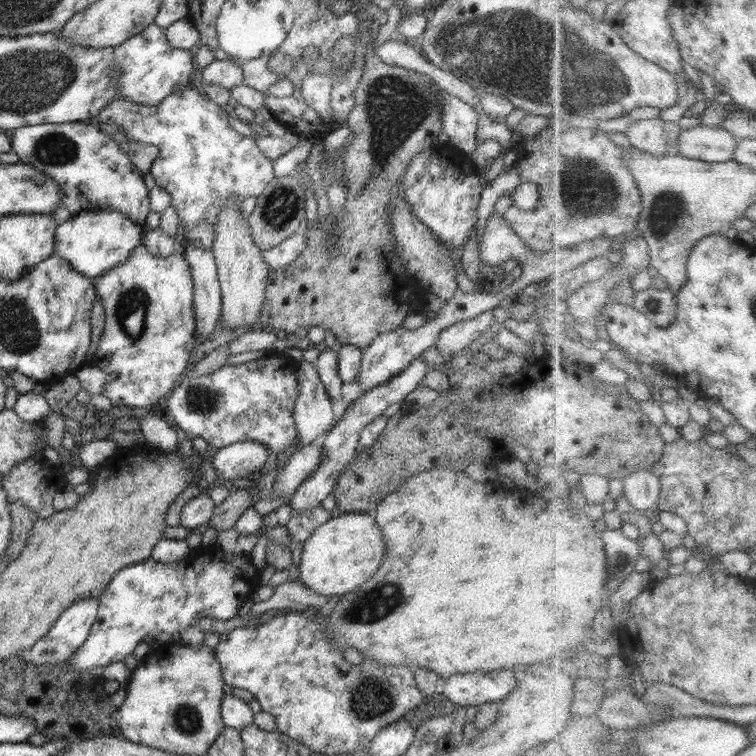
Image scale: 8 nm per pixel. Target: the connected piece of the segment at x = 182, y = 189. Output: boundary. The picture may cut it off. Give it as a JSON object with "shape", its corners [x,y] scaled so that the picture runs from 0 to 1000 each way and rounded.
{"shape":[[[247,111],[238,122],[228,123],[206,140],[181,139],[169,131],[153,130],[138,140],[130,159],[135,164],[151,164],[160,169],[169,187],[209,194],[209,206],[196,228],[204,234],[205,243],[228,259],[226,271],[233,276],[246,307],[265,292],[275,292],[282,302],[286,299],[291,274],[302,266],[302,261],[317,263],[317,267],[329,259],[341,261],[364,234],[361,213],[349,206],[340,187],[306,169],[303,156],[307,152],[304,146],[288,140],[278,131],[267,130],[265,122]]]}

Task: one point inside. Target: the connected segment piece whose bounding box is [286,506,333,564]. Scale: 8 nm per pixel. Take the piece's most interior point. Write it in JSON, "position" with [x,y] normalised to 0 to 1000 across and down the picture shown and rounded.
{"position":[398,696]}

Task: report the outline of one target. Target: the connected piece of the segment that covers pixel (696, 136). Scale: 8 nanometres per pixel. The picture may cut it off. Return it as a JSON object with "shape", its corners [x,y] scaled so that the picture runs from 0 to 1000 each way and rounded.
{"shape":[[[923,165],[903,172],[899,202],[907,209],[956,216],[974,212],[974,202],[981,185],[955,168]]]}

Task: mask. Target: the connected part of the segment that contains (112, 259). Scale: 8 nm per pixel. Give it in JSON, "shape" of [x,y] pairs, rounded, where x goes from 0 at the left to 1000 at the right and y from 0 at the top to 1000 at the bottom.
{"shape":[[[115,278],[73,300],[71,333],[114,368],[127,368],[149,353],[167,348],[175,331],[189,323],[192,298],[184,298],[165,283],[151,278]]]}

